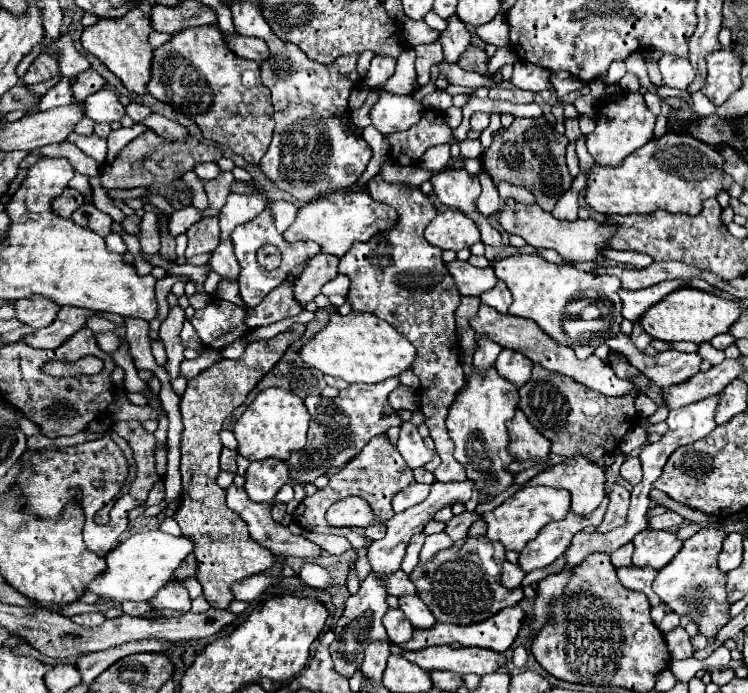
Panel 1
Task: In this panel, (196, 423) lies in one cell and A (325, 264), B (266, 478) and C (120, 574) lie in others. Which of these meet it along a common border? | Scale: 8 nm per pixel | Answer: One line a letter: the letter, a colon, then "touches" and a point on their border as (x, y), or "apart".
A: apart
B: apart
C: touches (191, 541)

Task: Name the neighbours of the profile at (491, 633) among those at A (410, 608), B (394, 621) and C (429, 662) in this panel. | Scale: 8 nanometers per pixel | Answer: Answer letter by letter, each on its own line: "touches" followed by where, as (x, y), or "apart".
A: touches (426, 627)
B: touches (409, 638)
C: touches (483, 647)

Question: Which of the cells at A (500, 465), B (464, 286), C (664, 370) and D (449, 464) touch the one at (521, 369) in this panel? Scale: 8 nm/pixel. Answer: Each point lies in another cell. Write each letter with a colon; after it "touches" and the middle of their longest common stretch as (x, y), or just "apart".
A: touches (505, 378)
B: apart
C: apart
D: apart

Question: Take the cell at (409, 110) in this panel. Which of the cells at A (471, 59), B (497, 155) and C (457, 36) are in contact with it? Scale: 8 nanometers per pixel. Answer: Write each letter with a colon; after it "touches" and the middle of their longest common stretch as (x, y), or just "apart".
A: apart
B: apart
C: apart

